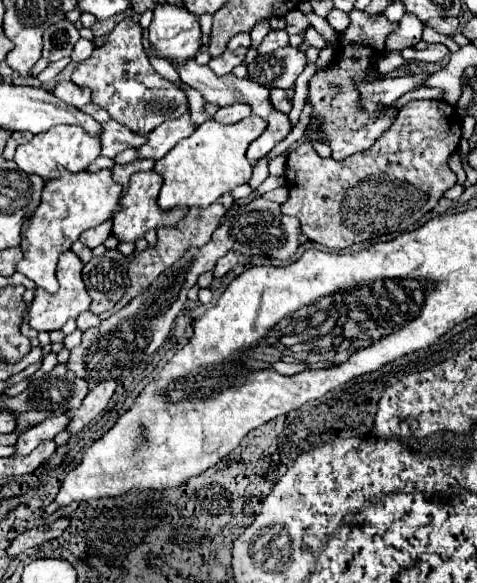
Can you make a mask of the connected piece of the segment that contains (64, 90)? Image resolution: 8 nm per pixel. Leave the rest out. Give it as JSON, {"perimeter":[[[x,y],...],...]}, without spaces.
{"perimeter":[[[57,82],[57,86],[53,88],[53,94],[63,100],[65,104],[71,104],[75,108],[81,108],[83,104],[91,102],[91,92],[89,88],[81,88],[73,82]]]}

